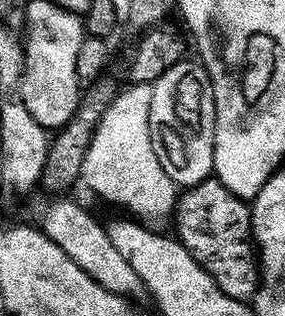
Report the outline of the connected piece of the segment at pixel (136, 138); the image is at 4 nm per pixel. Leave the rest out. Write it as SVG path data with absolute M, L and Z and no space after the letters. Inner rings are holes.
M135 83L130 86L132 89L125 88L115 98L115 101L105 111L104 117L100 120L99 126L97 126L95 134L92 136L91 145L88 148L88 153L85 155L84 165L82 169L81 181L85 183L93 192L99 197L104 197L107 201L112 201L115 205L125 205L140 222L143 223L155 223L151 221L161 221L166 216L167 218L172 214L177 200L177 186L175 181L168 173L163 170L161 163L157 159L157 151L153 151L153 139L151 138L151 132L149 131L149 103L151 102L151 85L147 83Z

